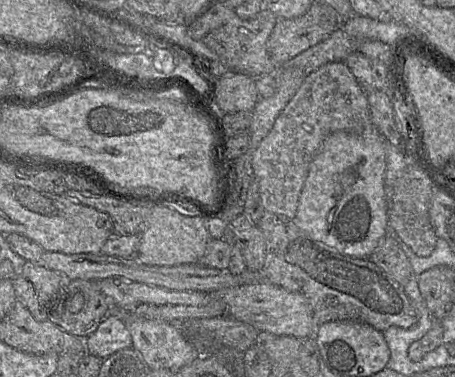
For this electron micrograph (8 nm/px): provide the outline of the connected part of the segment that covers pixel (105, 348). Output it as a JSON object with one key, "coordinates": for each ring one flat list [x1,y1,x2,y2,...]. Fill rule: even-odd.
{"coordinates":[[116,315,105,316,96,330,86,338,87,353,100,359,131,346,131,335,123,320]]}

